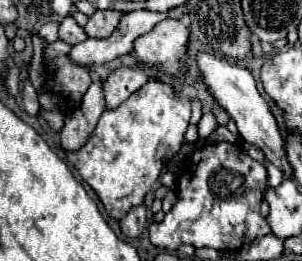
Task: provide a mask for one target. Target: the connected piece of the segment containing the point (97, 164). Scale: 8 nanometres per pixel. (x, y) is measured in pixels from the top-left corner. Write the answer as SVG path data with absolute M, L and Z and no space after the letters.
M149 80L137 92L133 92L121 106L113 110L105 110L97 122L97 128L89 136L89 140L79 148L67 152L67 160L79 172L79 176L95 190L99 200L103 202L105 210L111 218L121 220L133 206L145 200L145 194L151 190L155 180L161 174L161 168L177 150L183 146L185 132L191 118L191 102L181 92L173 90L169 84L159 80Z

